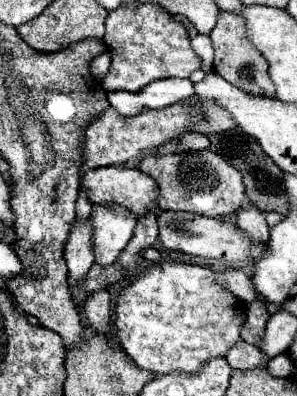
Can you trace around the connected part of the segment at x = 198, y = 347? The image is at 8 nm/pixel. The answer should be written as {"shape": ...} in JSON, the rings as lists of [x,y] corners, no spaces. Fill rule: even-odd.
{"shape":[[[164,260],[122,286],[116,300],[116,336],[138,368],[152,374],[194,374],[208,360],[226,356],[242,340],[240,328],[246,320],[246,306],[216,278],[218,272],[206,266]]]}

